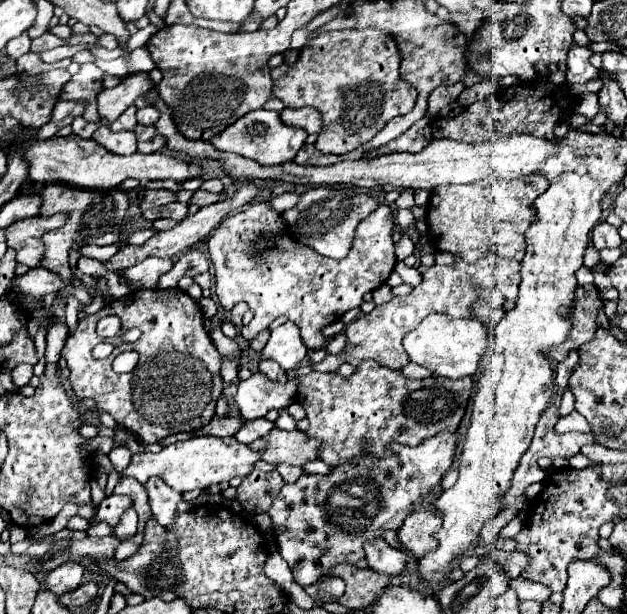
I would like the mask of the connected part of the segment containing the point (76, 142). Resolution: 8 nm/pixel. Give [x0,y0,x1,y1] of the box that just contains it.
[25,135,203,189]

